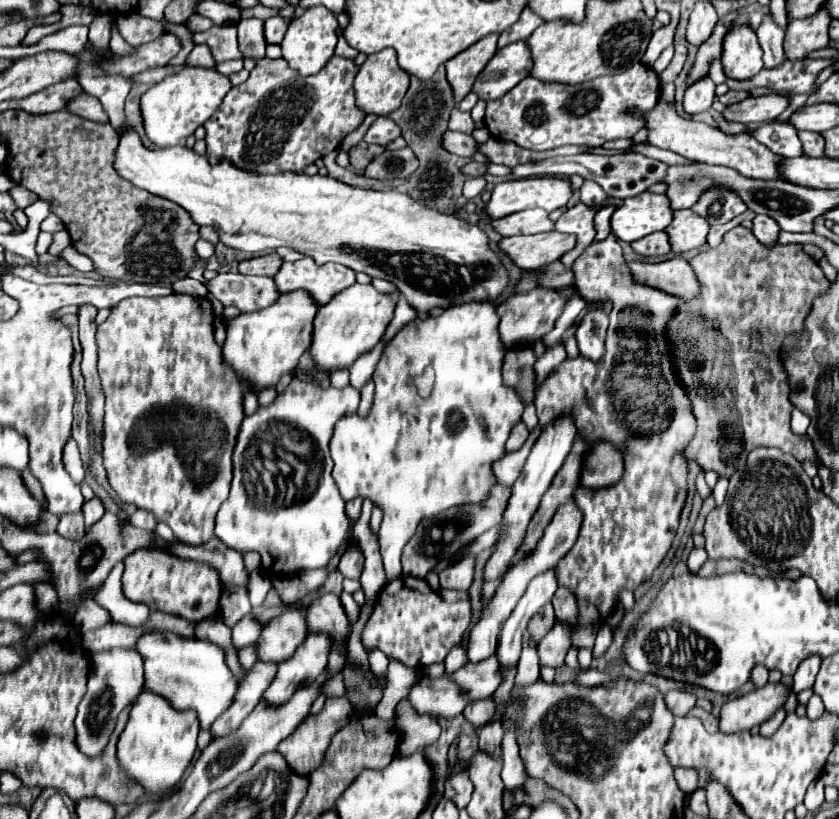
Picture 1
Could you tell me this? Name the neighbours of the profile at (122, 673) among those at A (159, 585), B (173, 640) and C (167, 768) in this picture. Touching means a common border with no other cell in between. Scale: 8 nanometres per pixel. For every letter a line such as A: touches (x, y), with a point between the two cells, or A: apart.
A: apart
B: touches (142, 667)
C: touches (137, 696)

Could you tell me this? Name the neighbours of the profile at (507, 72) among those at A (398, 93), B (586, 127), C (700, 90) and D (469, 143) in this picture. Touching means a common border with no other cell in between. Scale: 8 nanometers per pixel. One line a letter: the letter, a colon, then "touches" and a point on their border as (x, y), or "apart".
A: apart
B: touches (508, 91)
C: apart
D: apart

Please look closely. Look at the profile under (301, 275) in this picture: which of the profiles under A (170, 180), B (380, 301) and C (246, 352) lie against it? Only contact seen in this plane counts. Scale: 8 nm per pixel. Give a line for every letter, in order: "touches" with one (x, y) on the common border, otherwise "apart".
A: touches (330, 262)
B: touches (335, 295)
C: touches (306, 292)

